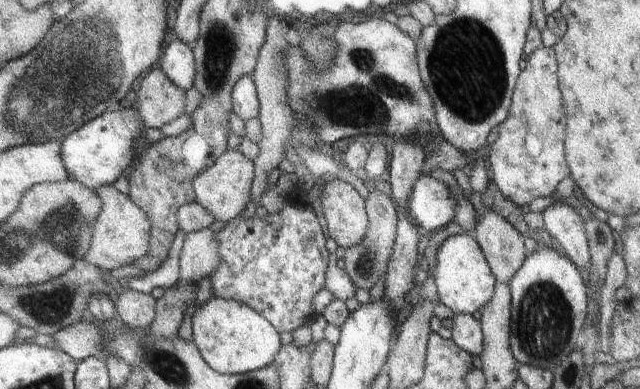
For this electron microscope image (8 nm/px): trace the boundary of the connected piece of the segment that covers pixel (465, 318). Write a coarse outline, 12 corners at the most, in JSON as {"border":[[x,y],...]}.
{"border":[[455,314],[452,339],[468,355],[485,350],[479,319]]}

